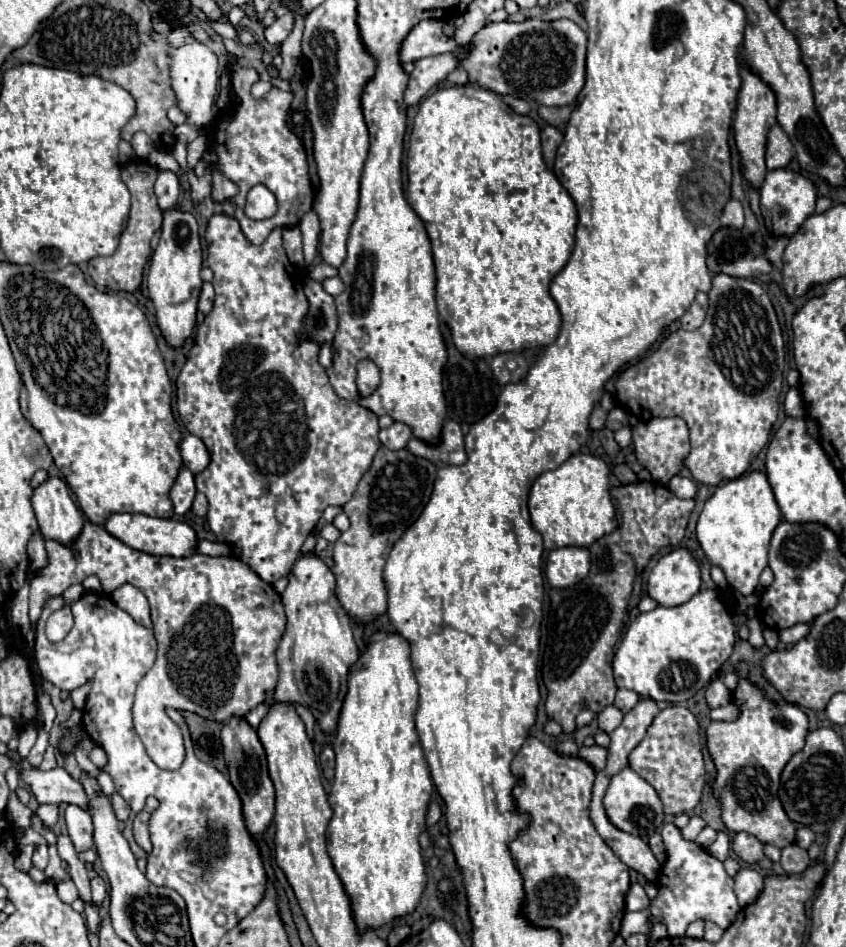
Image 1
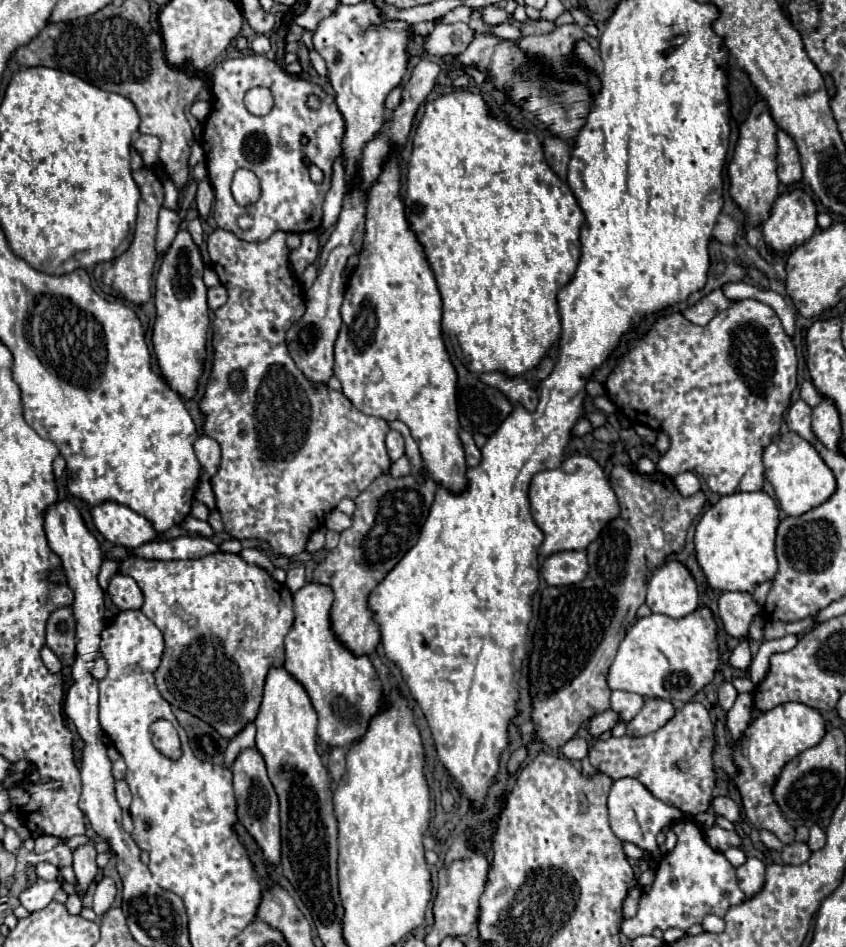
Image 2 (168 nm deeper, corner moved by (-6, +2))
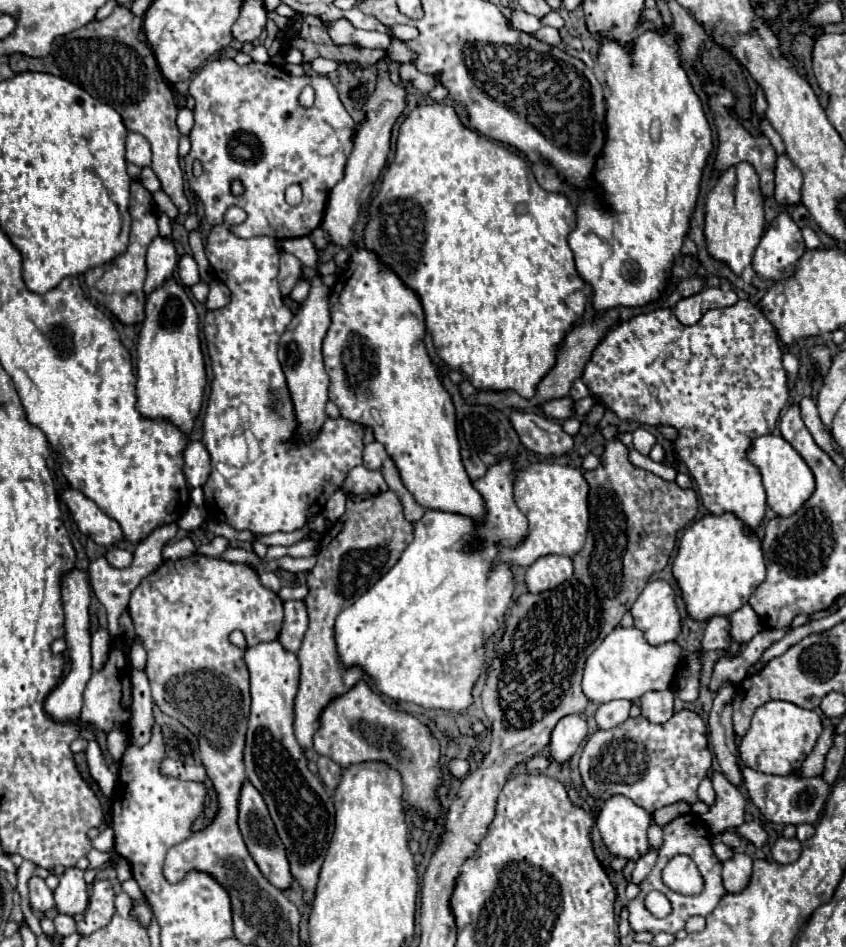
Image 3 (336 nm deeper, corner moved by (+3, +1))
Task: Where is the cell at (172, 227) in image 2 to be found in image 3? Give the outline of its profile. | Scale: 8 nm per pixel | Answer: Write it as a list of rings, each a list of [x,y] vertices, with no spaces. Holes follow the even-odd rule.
[[[157,236],[147,250],[147,280],[145,294],[151,294],[163,280],[169,280],[177,266],[177,252],[171,240],[163,240]]]

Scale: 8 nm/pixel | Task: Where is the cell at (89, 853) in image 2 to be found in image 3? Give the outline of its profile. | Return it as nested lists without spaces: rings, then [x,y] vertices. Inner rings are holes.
[[[67,868],[63,872],[63,876],[59,878],[59,886],[53,894],[55,894],[57,912],[69,914],[69,916],[85,912],[89,892],[87,892],[87,884],[83,880],[83,870]]]

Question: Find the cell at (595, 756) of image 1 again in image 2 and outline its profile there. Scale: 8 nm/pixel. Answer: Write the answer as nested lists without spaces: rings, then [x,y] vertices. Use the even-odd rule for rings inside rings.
[[[690,701],[682,709],[678,709],[676,715],[664,727],[646,737],[610,737],[606,741],[594,741],[588,757],[594,769],[610,775],[612,779],[636,777],[652,791],[654,797],[684,813],[698,815],[708,809],[716,781],[712,751],[712,719],[702,703]]]

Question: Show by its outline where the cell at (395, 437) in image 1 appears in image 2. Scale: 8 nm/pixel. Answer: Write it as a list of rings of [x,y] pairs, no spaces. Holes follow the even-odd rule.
[[[390,429],[386,435],[386,447],[388,447],[388,455],[392,461],[400,459],[404,455],[404,437],[398,431]]]

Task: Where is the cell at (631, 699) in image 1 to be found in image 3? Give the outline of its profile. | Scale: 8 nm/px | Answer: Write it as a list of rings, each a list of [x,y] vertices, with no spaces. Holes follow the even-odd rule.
[[[611,700],[611,702],[601,704],[595,714],[599,728],[607,730],[625,722],[629,718],[629,708],[631,708],[629,700]]]

